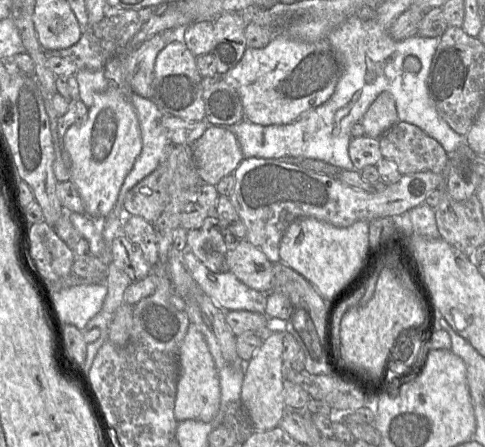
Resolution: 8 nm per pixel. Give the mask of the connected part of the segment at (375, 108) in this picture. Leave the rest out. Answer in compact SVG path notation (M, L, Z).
M389 92L380 93L369 106L360 122L364 128L364 136L379 139L398 122L393 96Z

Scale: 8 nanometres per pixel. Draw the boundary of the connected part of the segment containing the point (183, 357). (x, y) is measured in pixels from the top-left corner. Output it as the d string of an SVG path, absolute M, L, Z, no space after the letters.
M192 323L189 324L180 346L179 359L179 377L174 405L175 419L177 422L185 420L212 421L220 407L218 372L203 335Z

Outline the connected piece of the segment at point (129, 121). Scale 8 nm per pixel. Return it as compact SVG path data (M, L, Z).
M123 53L104 66L108 88L94 96L85 121L71 126L65 133L64 146L71 158L71 181L84 205L84 212L93 219L105 219L116 205L121 186L142 150L140 125L130 101L128 86L122 73Z

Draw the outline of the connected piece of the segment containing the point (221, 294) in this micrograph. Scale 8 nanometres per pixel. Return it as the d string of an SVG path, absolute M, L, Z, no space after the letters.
M189 245L180 252L180 257L201 290L221 309L265 314L268 293L260 293L247 287L230 271L211 272L194 255Z

